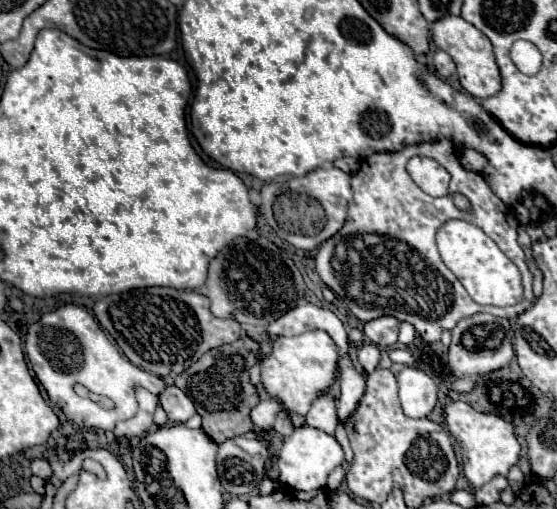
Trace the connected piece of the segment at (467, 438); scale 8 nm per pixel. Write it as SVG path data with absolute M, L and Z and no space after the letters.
M455 401L445 407L447 425L451 435L457 439L463 459L463 475L473 491L481 489L487 481L491 481L495 475L507 475L509 467L517 463L521 445L517 443L517 437L513 433L513 425L497 415L483 415L471 409L463 401Z

